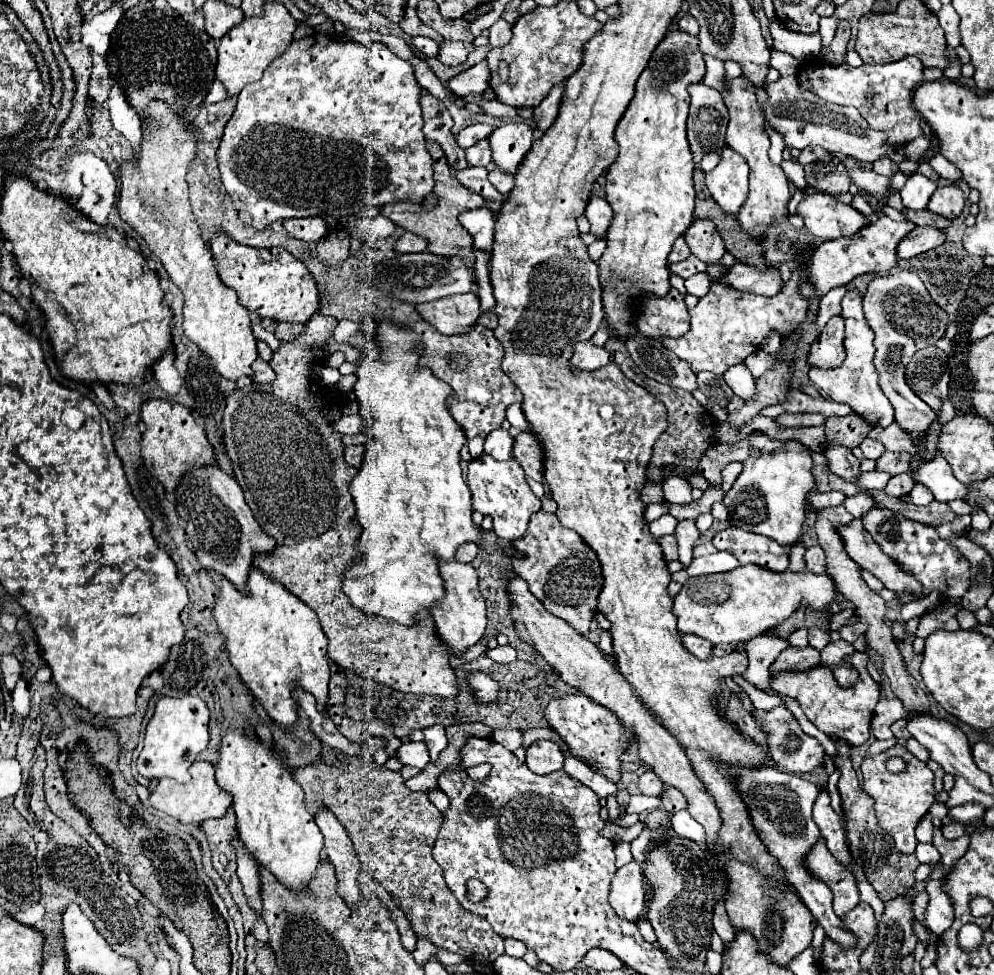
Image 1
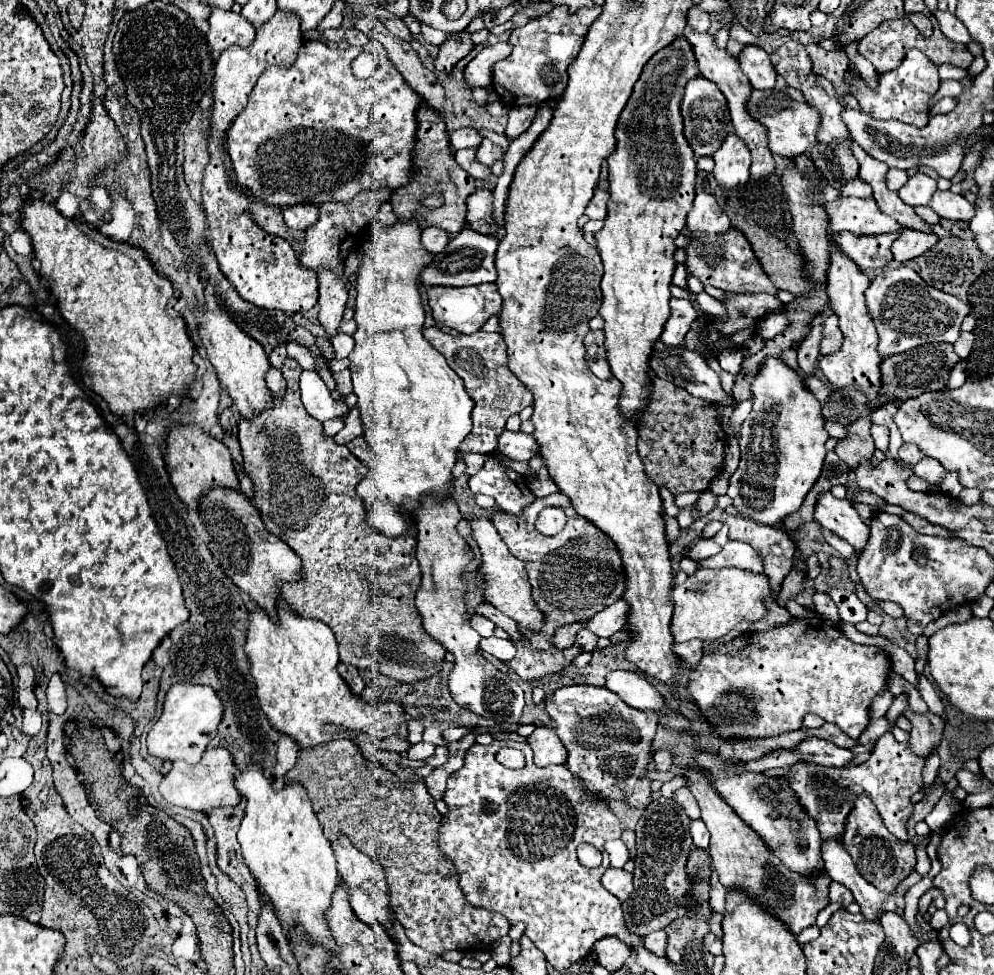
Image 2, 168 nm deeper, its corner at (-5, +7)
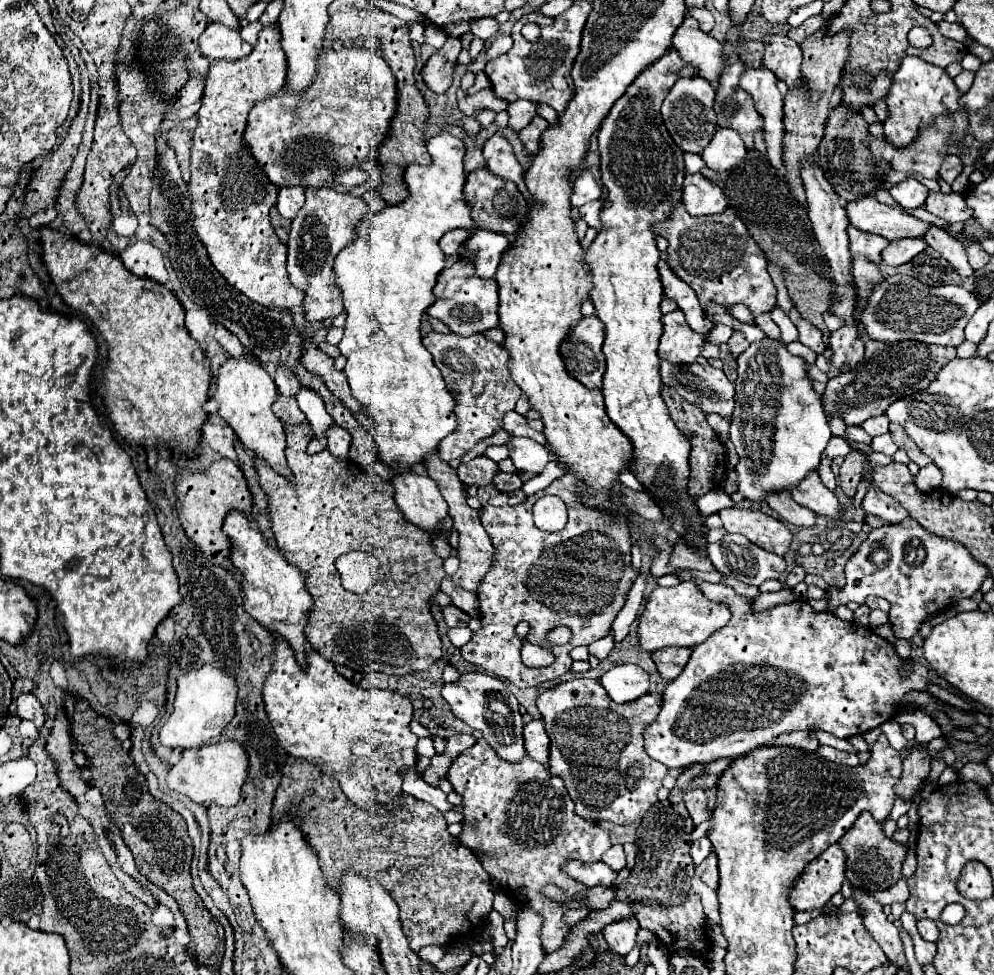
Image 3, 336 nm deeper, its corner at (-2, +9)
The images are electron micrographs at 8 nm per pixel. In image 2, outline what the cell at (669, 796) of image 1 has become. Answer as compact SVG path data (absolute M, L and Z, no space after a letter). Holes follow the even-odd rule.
M687 787L679 789L673 799L685 809L685 813L687 813L691 819L699 819L699 817L701 817L701 815L699 815L699 805L697 805L697 801L695 801L691 789L687 789Z

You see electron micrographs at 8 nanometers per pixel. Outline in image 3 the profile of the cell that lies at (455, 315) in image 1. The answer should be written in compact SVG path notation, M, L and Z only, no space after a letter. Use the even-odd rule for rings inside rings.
M456 261L438 275L434 285L436 301L428 307L428 315L446 323L456 335L474 335L498 327L498 285L494 279L480 279L466 261Z

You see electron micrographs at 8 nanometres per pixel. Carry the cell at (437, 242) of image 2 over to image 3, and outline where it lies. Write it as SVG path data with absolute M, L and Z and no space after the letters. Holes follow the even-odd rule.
M452 229L452 231L446 231L442 235L442 239L438 241L438 245L450 257L450 255L454 255L458 251L460 243L464 243L466 239L468 239L468 231L466 229Z

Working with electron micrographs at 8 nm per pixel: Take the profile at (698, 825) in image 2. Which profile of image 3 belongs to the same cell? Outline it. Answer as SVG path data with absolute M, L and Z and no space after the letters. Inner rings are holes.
M702 837L702 839L698 839L696 843L692 843L690 855L692 855L692 859L694 859L694 865L700 865L700 863L710 855L710 851L712 851L712 843L708 841L708 837Z

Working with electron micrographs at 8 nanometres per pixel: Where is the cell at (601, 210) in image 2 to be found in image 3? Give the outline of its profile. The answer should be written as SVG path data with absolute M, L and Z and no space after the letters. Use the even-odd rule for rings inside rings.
M584 171L576 177L574 181L574 193L572 193L572 205L574 207L582 207L590 201L598 201L602 195L600 185L596 183L596 179L592 177L590 171Z

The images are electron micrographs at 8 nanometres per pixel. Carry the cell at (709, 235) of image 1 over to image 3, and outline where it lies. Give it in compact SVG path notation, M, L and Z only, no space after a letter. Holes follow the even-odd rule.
M700 173L686 175L682 203L686 211L694 217L698 215L716 215L726 209L726 197L718 185L704 179Z

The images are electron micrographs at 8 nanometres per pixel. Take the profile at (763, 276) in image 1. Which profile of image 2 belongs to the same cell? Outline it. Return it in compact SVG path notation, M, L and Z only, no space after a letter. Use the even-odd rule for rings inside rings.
M729 229L725 235L705 235L699 231L687 233L689 245L685 247L687 261L685 267L689 275L697 277L703 285L711 285L729 293L769 293L777 295L777 287L771 283L763 271L759 259L749 247L745 235L737 229Z

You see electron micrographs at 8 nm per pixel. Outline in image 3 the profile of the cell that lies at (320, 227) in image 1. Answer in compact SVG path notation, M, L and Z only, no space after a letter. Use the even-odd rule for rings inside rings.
M286 187L286 189L280 189L278 201L276 201L276 209L280 211L282 217L292 219L292 217L296 217L296 213L302 207L304 207L304 189L302 187Z

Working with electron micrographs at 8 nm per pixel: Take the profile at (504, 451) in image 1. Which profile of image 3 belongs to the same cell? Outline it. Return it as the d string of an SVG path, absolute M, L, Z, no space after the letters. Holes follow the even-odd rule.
M510 437L506 447L516 469L524 473L540 473L550 461L550 451L544 445L526 437Z

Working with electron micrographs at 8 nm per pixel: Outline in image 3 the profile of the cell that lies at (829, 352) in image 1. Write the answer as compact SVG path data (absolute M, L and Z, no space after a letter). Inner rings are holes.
M792 309L788 315L790 315L792 323L794 323L794 325L798 327L798 331L800 331L798 341L800 341L802 345L810 347L810 349L816 351L816 353L822 353L822 351L826 349L826 345L824 345L824 335L820 333L820 329L816 329L810 321L804 321L804 317L800 317L800 313L798 313L796 309Z

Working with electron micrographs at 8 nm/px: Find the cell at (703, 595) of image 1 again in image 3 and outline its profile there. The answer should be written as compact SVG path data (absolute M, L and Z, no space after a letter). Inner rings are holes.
M682 581L676 587L656 587L648 597L646 609L640 617L638 637L640 647L656 651L662 647L694 647L704 643L716 629L730 621L730 609L724 603L708 601L694 581Z

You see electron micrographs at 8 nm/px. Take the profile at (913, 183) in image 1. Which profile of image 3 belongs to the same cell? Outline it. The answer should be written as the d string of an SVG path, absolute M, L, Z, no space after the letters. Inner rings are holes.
M908 177L902 183L894 185L890 189L890 195L904 207L904 209L916 209L922 207L928 197L928 187L922 185L918 179Z

